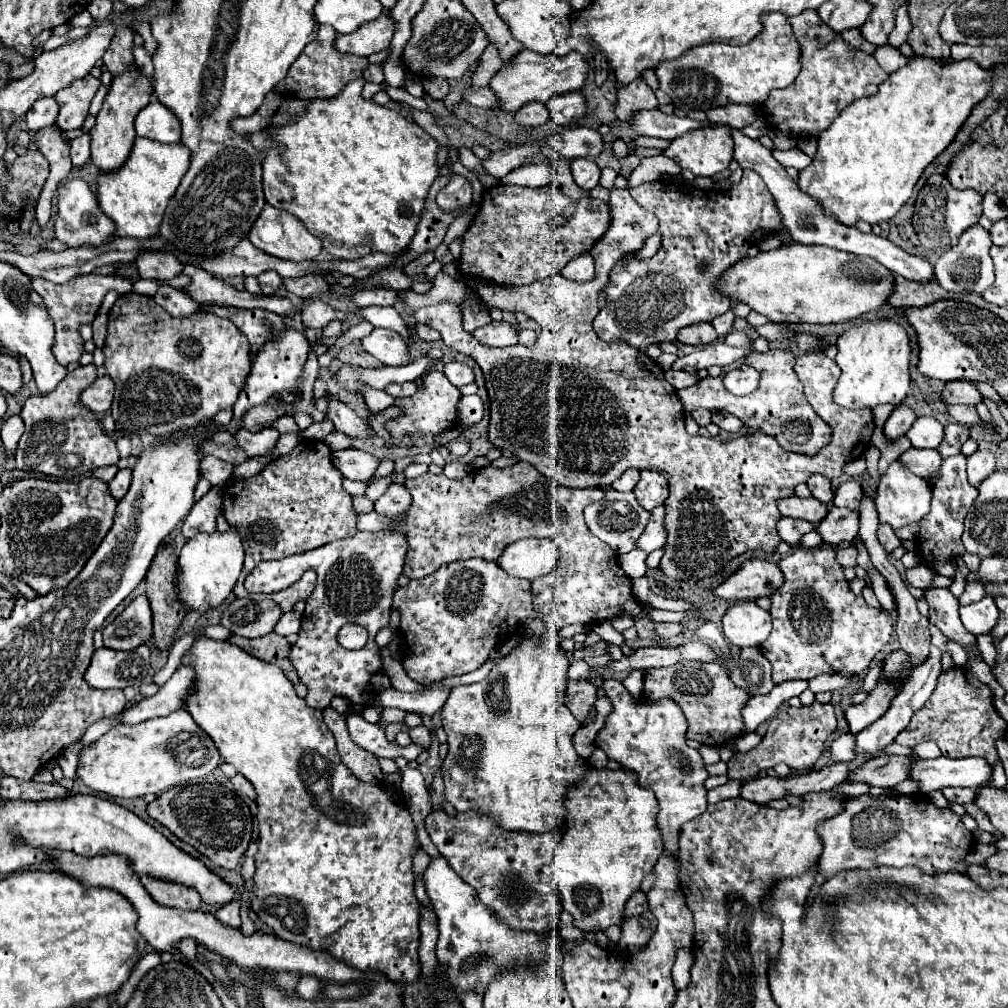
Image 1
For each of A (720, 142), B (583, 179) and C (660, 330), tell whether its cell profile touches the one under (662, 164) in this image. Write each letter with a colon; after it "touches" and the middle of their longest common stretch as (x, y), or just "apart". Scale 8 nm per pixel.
A: touches (673, 160)
B: apart
C: touches (644, 182)

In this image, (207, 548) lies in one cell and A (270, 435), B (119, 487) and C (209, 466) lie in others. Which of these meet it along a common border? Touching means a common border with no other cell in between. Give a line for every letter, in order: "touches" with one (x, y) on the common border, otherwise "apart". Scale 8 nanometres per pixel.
A: apart
B: apart
C: apart

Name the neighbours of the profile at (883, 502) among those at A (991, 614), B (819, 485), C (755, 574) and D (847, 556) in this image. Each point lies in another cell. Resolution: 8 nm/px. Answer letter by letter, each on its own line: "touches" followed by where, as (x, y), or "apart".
A: apart
B: apart
C: apart
D: apart

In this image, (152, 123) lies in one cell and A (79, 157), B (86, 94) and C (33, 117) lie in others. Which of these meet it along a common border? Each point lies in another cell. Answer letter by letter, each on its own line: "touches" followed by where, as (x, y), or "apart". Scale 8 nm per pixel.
A: apart
B: apart
C: apart

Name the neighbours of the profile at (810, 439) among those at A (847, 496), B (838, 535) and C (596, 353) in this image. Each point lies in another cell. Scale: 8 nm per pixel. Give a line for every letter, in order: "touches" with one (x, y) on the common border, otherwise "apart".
A: apart
B: apart
C: touches (814, 412)

